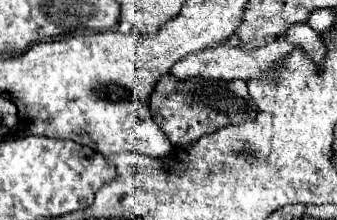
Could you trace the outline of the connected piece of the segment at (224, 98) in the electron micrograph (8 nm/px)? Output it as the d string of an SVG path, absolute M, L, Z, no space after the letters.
M162 75L150 95L152 119L166 133L174 149L184 149L204 135L210 135L228 125L240 125L254 121L250 93L244 81L204 81L198 79L178 79L174 75Z

